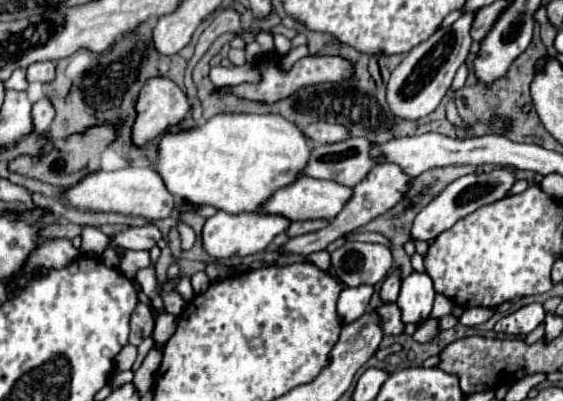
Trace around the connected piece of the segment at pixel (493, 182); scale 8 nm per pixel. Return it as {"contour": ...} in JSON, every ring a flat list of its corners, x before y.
{"contour":[[497,169,491,173,479,171,479,173,471,173,471,175,463,175,459,179,455,179,453,183,449,183,429,205,425,205,411,227,411,239,415,241,433,241,439,233,451,229,459,219,463,219,465,215,473,213,475,209,495,203,499,199,505,197,505,193,513,187,515,183,515,175,511,169]]}

